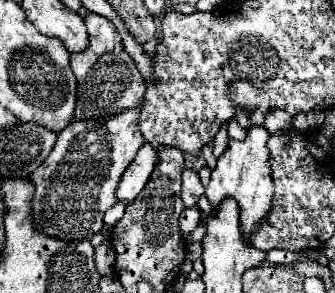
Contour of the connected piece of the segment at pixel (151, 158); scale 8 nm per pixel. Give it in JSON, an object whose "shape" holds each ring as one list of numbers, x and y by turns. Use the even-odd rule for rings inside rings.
{"shape":[[144,143,140,147,140,151,136,153,134,161,128,165,124,175,120,177,120,185,116,189,116,199,118,201,132,203,138,197,138,193,148,183,152,169,156,167,156,159,158,159,156,149,150,143]]}

